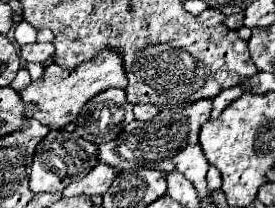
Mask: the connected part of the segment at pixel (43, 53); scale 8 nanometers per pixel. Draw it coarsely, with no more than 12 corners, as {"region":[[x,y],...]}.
{"region":[[26,44],[20,56],[26,62],[46,64],[54,56],[52,44]]}

